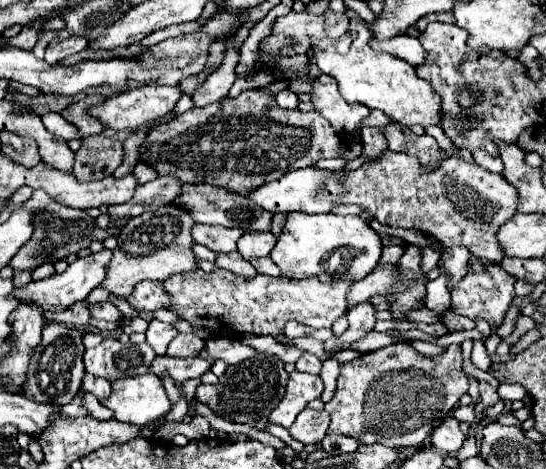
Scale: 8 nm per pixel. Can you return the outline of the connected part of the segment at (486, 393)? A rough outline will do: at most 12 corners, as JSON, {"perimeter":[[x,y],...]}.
{"perimeter":[[479,382],[481,402],[487,408],[501,400],[497,390],[487,382]]}

